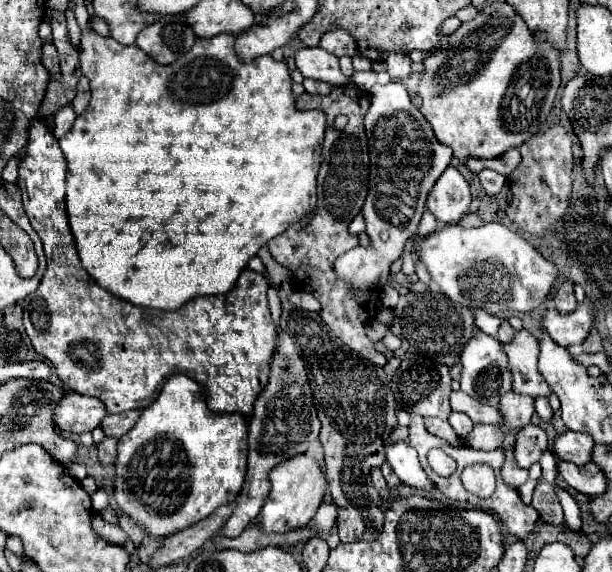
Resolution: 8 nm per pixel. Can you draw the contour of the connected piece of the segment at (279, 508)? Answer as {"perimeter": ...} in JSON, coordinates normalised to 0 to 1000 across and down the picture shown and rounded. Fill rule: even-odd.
{"perimeter":[[[498,794],[462,808],[462,815],[449,815],[449,822],[443,822],[440,829],[440,843],[443,843],[443,857],[420,906],[430,930],[472,930],[502,920],[502,913],[515,902],[515,892],[528,878],[534,853],[534,839],[525,822],[525,811],[511,801],[502,801]]]}

